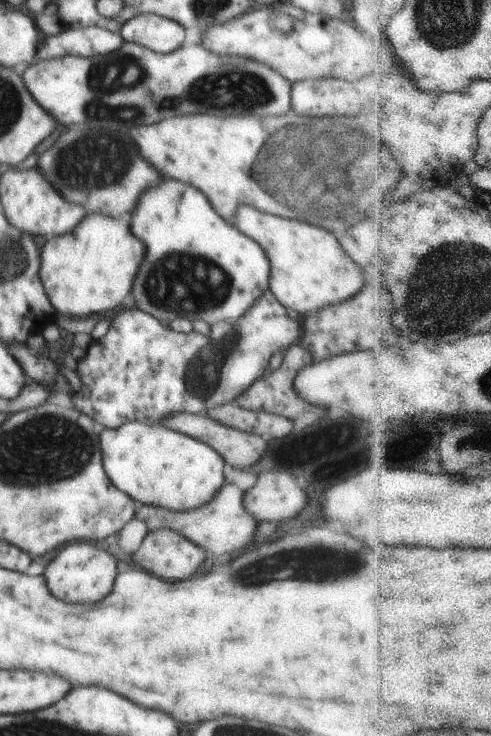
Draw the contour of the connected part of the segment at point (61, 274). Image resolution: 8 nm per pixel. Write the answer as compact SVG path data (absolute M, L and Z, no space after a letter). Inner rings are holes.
M100 213L89 214L85 215L71 233L47 239L41 249L38 276L57 314L76 320L84 319L84 316L88 318L92 314L114 310L116 306L124 302L124 298L132 294L132 282L138 274L144 254L146 254L146 246L132 234L128 220L116 220L116 218L108 218Z

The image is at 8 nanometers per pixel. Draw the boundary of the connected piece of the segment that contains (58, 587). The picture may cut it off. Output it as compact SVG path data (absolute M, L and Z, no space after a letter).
M76 541L64 546L56 558L48 564L43 577L48 584L48 590L70 604L94 604L106 598L114 586L118 574L116 559L101 547L94 546L92 542Z

